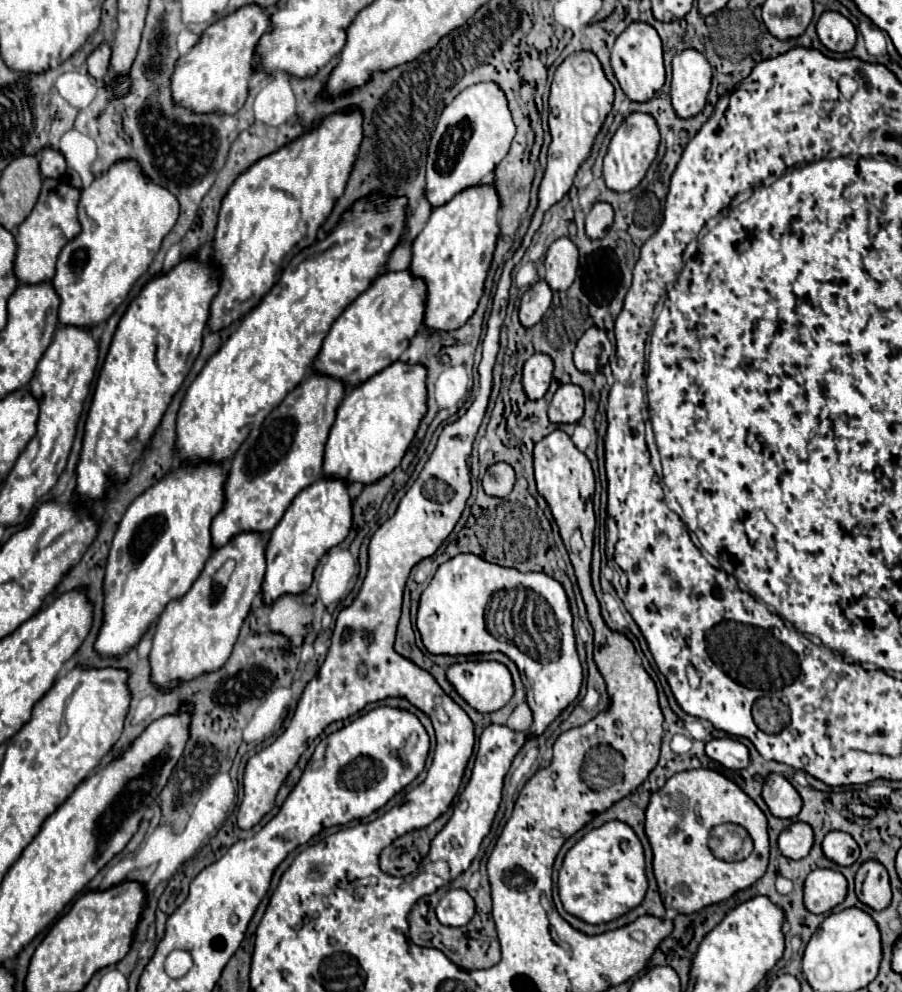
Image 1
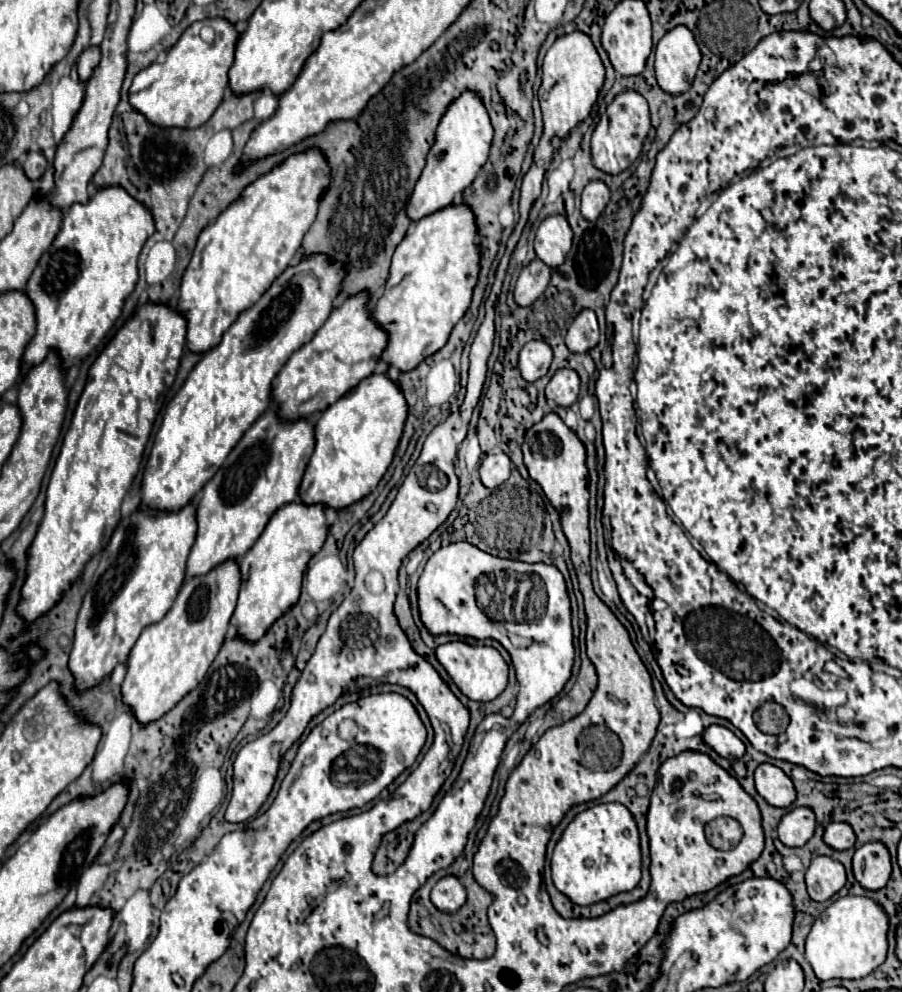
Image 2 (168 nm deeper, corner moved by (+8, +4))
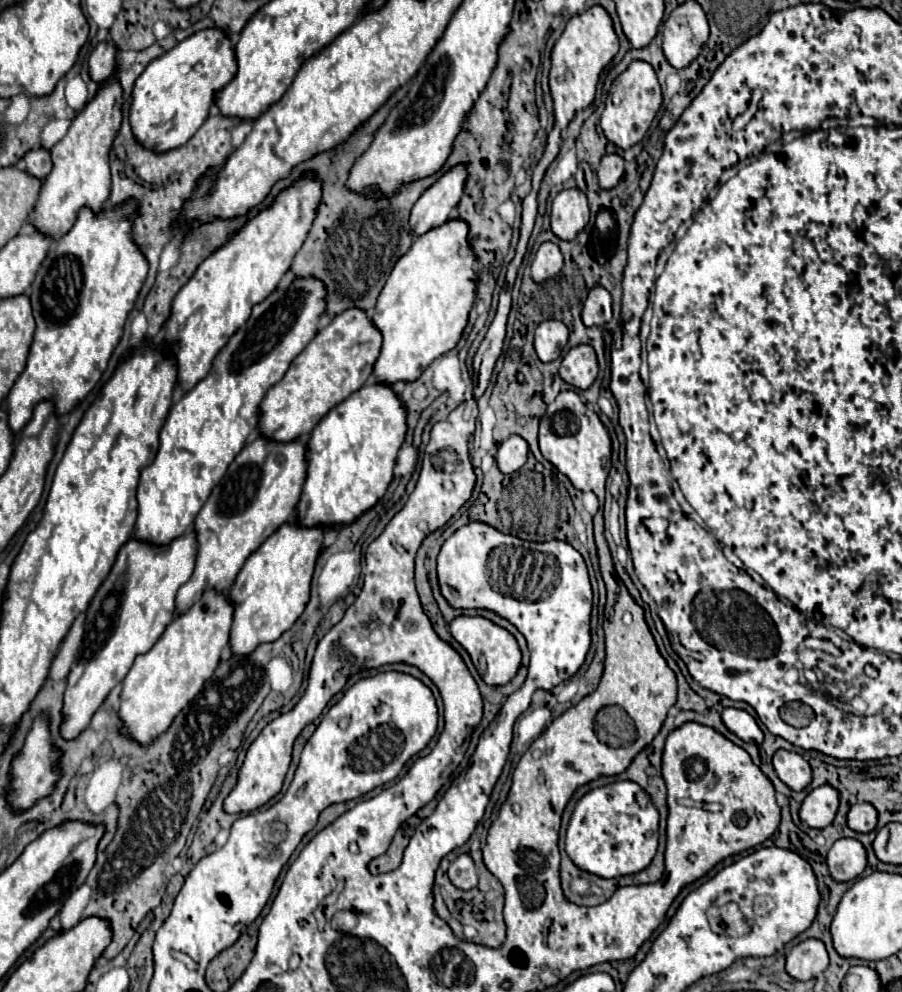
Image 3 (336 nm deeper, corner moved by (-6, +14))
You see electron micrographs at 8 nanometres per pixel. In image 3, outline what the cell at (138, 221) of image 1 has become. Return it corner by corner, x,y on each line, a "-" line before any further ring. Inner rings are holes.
125,200
119,204
119,208
109,206
101,212
83,208
73,228
59,240
53,240
45,264
39,268
31,286
31,306
37,330
29,350
27,366
7,396
9,426
15,434
29,422
31,412
39,400
55,400
57,414
61,416
81,402
105,372
149,270
147,258
143,252
139,252
139,248
135,248
135,240
131,240
131,216
135,216
135,200

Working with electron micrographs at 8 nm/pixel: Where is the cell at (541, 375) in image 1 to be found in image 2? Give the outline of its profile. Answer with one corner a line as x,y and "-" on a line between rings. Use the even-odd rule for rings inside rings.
543,340
527,342
519,352
519,370
527,382
535,382
537,378
545,376
551,364
553,352
551,346

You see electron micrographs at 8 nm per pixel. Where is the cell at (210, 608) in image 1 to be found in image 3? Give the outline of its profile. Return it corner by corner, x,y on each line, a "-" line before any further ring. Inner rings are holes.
209,588
203,592
197,604
193,604
185,614
179,614
155,642
155,646
139,654
123,680
121,708
119,716
125,724
125,732
135,740
149,744
159,734
163,734
173,718
201,692
203,684
213,676
221,650
229,642
229,632
233,624
233,610
229,596

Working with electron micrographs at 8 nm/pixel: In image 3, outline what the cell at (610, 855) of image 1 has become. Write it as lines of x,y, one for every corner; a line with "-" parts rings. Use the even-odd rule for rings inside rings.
621,780
595,788
577,802
567,826
565,846
579,870
599,878
619,878
637,874
651,864
659,840
659,812
651,802
647,808
637,804
635,792
639,790
635,782

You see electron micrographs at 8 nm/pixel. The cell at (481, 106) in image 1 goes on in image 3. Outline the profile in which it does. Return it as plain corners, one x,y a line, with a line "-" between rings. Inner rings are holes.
455,164
453,168
449,168
435,184
431,184
423,194
421,198
415,202
413,206
413,212
411,212
411,234
413,236
421,236
425,234
427,230
443,224
447,218
451,218
455,206
459,204
461,196
463,196
463,184
467,182
467,164

